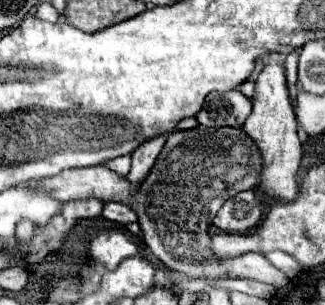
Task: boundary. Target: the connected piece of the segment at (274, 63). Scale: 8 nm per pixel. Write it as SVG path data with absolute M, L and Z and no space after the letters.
M270 54L270 64L264 66L256 80L256 96L252 98L252 114L246 118L242 130L256 142L262 154L260 190L272 198L294 200L298 196L296 174L302 158L302 144L298 138L298 122L290 102L284 68L280 64L280 54Z

